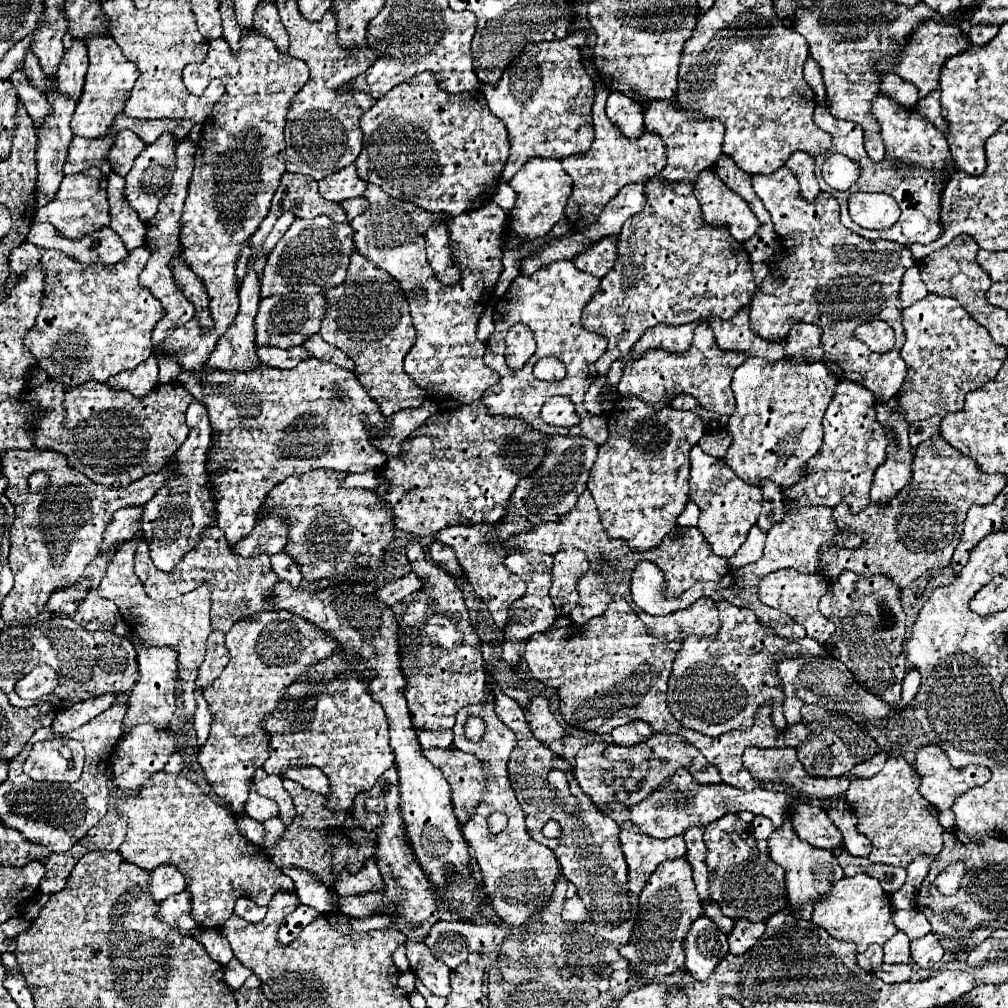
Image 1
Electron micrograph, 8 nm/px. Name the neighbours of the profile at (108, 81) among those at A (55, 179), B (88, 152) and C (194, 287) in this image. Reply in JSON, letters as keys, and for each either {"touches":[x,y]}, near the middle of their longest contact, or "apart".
{"A":{"touches":[70,119]},"B":{"touches":[92,138]},"C":"apart"}

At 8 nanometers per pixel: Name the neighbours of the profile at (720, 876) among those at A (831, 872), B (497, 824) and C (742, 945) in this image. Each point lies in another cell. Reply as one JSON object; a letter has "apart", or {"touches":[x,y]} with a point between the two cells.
{"A":{"touches":[783,876]},"B":"apart","C":{"touches":[750,920]}}

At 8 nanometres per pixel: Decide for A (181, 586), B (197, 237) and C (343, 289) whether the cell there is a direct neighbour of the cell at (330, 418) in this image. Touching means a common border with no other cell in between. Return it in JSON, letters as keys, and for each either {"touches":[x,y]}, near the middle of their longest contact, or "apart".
{"A":{"touches":[224,534]},"B":{"touches":[193,370]},"C":{"touches":[369,395]}}

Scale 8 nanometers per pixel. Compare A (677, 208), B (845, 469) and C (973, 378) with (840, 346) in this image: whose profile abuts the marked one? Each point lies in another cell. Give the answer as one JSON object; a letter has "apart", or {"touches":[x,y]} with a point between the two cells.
{"A":{"touches":[754,296]},"B":{"touches":[861,385]},"C":{"touches":[904,361]}}

